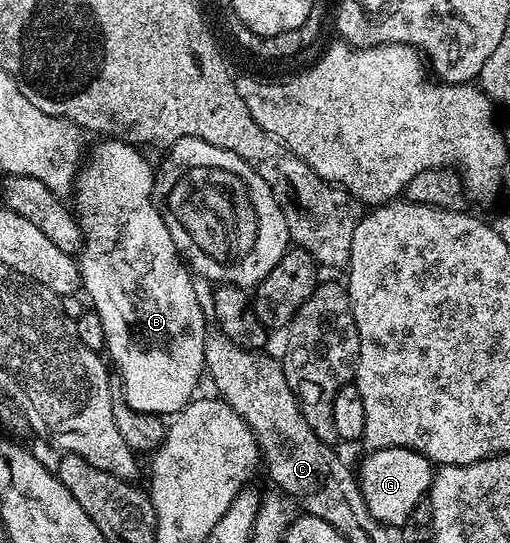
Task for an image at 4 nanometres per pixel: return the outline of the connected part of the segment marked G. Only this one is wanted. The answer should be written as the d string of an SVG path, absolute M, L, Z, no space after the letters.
M376 448L366 455L363 465L357 468L359 489L365 498L365 506L380 524L401 526L431 491L432 461L412 448Z

